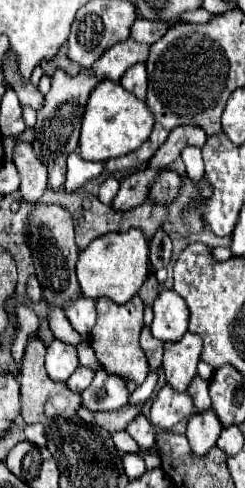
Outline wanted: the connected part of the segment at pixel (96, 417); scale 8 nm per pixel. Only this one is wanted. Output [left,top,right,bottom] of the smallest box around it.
[79,407,141,433]

